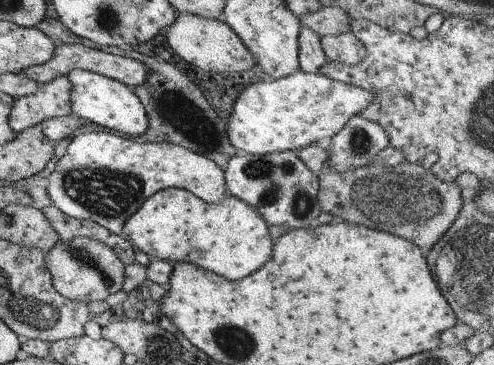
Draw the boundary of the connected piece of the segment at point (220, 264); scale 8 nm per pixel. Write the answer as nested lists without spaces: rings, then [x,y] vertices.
[[[166,188],[150,196],[124,224],[124,235],[149,259],[188,262],[228,280],[242,280],[262,268],[272,256],[274,242],[262,214],[244,200],[227,194],[219,202],[206,203],[178,188]]]

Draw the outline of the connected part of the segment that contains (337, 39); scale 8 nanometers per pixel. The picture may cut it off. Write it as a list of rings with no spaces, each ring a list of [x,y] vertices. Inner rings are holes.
[[[353,33],[322,36],[321,46],[330,61],[354,66],[366,57],[364,44]]]

